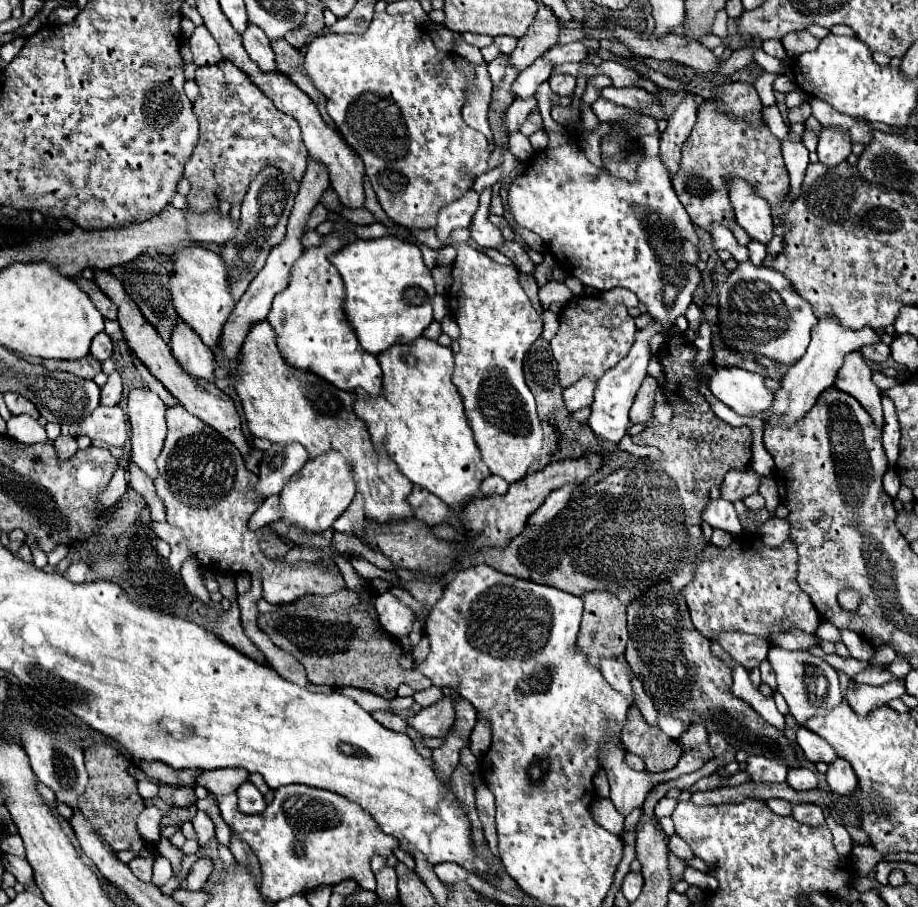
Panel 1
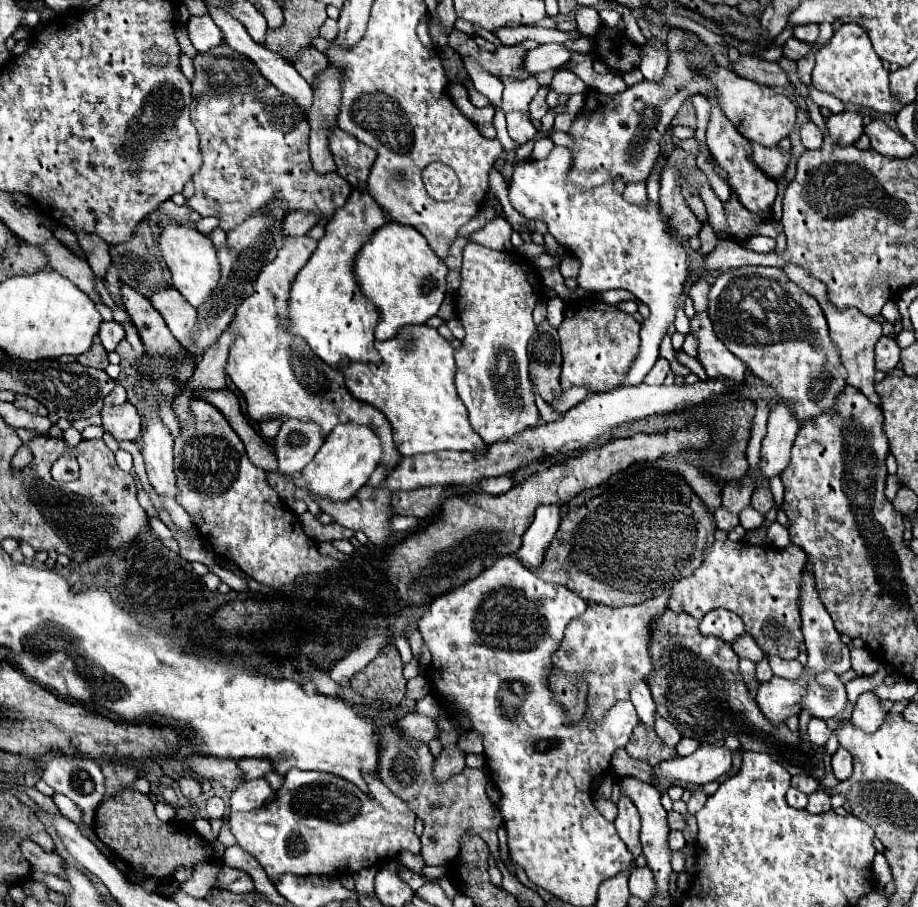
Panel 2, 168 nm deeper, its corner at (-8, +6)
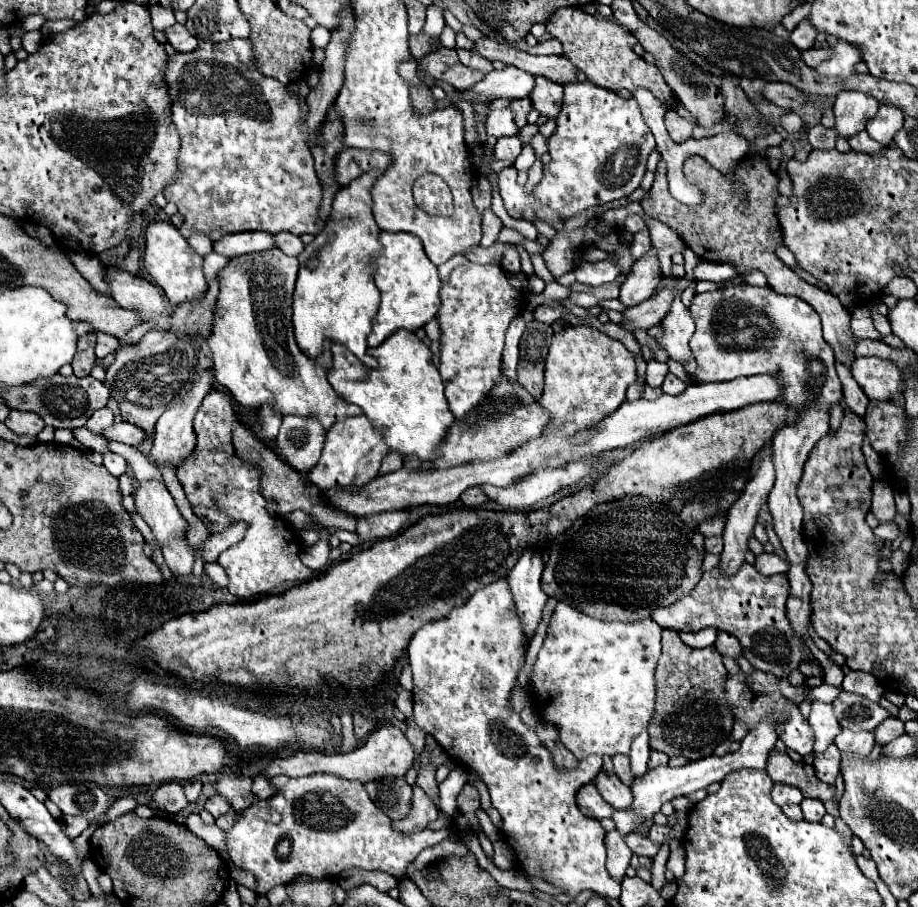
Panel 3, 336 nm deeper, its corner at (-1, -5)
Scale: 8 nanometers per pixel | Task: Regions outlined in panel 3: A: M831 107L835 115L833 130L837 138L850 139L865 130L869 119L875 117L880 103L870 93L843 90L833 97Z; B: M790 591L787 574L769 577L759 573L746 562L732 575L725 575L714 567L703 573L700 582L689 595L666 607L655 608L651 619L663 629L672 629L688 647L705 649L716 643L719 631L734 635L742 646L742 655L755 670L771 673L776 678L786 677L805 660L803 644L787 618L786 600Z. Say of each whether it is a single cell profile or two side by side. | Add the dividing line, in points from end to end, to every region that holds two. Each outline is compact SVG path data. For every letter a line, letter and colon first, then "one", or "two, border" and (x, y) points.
A: one
B: two, border (719, 630), (714, 626), (707, 626), (693, 632), (678, 632)

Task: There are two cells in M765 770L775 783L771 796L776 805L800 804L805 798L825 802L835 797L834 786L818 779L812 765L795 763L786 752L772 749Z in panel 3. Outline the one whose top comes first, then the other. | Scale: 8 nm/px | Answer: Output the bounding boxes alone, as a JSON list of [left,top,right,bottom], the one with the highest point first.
[[765,749,835,801],[771,783,805,806]]

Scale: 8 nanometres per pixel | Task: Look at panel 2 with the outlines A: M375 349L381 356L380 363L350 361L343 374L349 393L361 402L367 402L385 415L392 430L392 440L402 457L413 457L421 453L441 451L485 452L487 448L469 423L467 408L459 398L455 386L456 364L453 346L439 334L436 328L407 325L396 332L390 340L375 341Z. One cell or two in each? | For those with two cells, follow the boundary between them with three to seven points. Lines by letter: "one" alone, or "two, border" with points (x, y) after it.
A: one

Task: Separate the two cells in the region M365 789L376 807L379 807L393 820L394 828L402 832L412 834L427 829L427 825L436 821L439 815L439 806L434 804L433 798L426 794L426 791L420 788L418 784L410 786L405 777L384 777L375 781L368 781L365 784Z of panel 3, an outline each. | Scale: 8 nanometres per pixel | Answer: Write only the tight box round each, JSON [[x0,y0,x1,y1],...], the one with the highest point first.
[[365,777,413,820],[393,784,439,834]]

